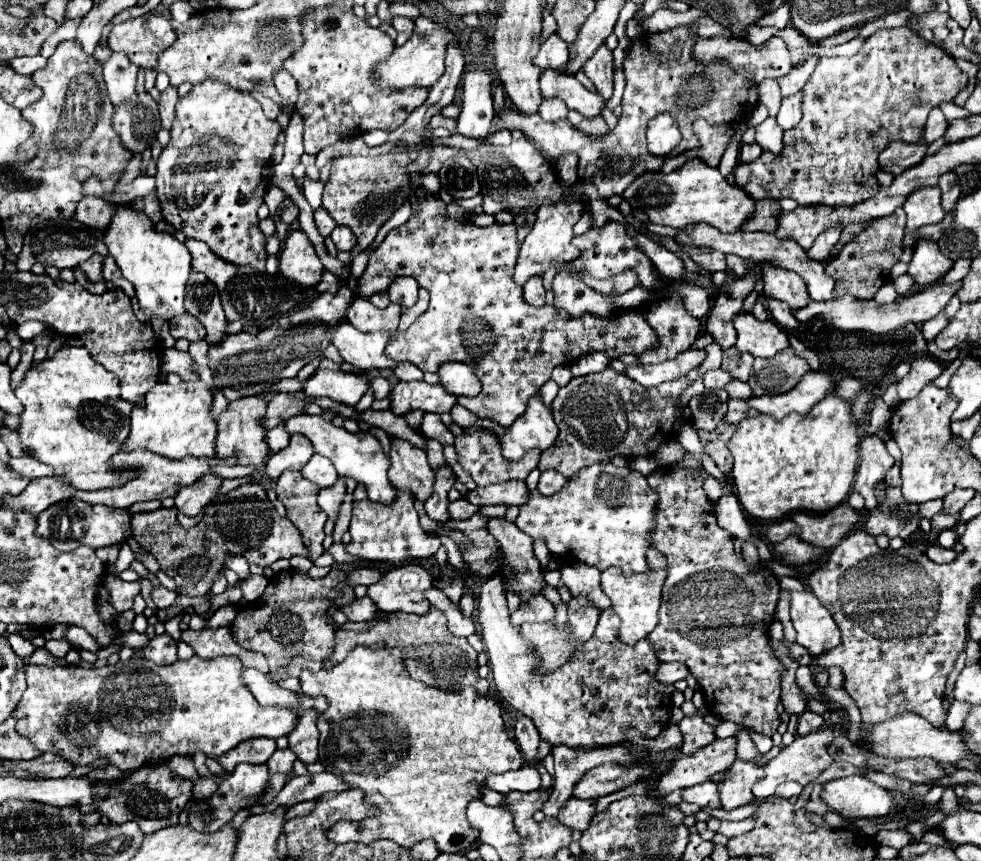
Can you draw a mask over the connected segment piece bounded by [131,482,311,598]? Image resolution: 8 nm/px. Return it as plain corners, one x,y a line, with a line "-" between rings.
249,482
239,486
237,490
231,490
229,494
231,494
229,498
225,496
217,504
207,508
207,510
217,510
217,514
213,512
211,518
201,520
197,526
189,530
177,524
175,508
159,508
155,512
133,516
131,522
133,538
147,552
151,552
157,558
161,570
175,580
177,594
189,598
207,596
215,578
225,566
227,556
241,554
249,560
249,564
257,564
257,566
271,566
281,558
293,558
293,556
311,558
299,530
291,524
289,518
281,518
277,514
275,506
269,502
261,484

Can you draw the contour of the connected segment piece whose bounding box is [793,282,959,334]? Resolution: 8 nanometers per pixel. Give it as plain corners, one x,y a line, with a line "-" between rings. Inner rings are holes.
939,282
939,284
933,284
933,286
913,294
913,296
901,298
901,300
897,300
893,304
877,304
875,300
855,300
853,296
843,296
843,298
819,302
819,304
809,302
807,306
793,310
793,316
799,322
809,322
819,314
819,318
827,320
829,324
833,324
839,330
867,330
867,332
875,332
875,334
887,334
887,332
893,332
893,330
897,330
897,328
901,328
901,326
905,326
909,322
921,324
925,320
931,320
933,316
937,316
943,310
943,306
949,302
949,298
957,290
959,290
959,282
951,284
951,286
943,286

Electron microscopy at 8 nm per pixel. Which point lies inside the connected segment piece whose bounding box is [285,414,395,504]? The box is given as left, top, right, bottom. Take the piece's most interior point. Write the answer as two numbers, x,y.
359,456

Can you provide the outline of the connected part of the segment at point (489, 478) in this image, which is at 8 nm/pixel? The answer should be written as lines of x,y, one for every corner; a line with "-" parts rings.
475,430
475,432
469,432
465,436
457,436
455,448
457,448
459,464
473,476
477,486
487,486
487,484
497,484
497,482
507,482
507,480
525,480
529,476
529,472
537,466
539,454
541,454
539,450
531,450
519,462
509,462
501,454
499,440
483,430

